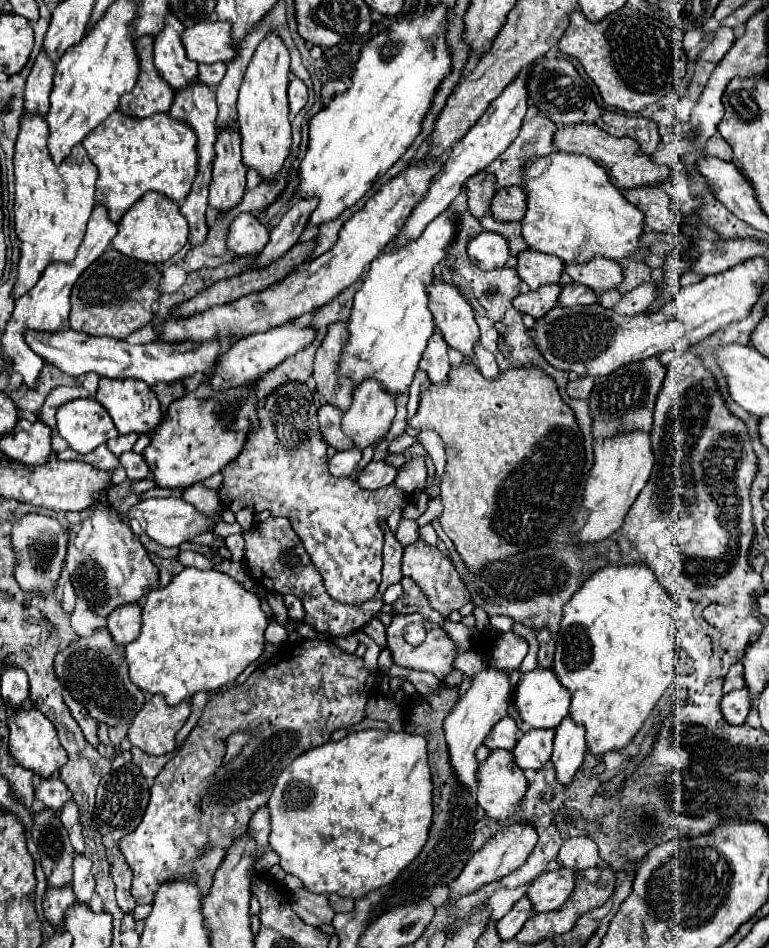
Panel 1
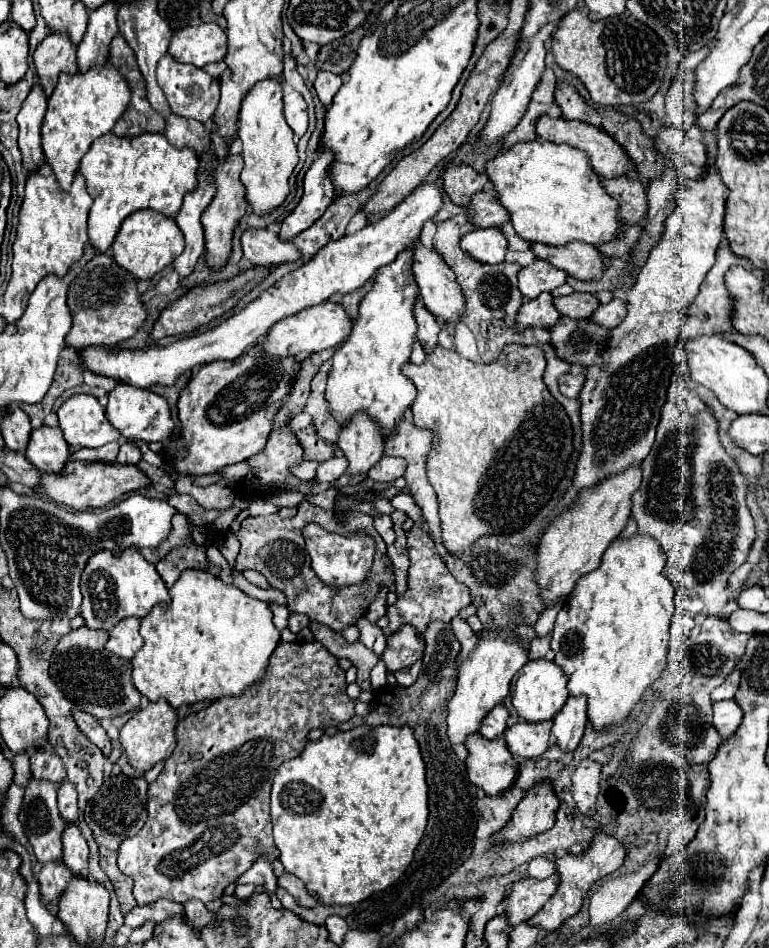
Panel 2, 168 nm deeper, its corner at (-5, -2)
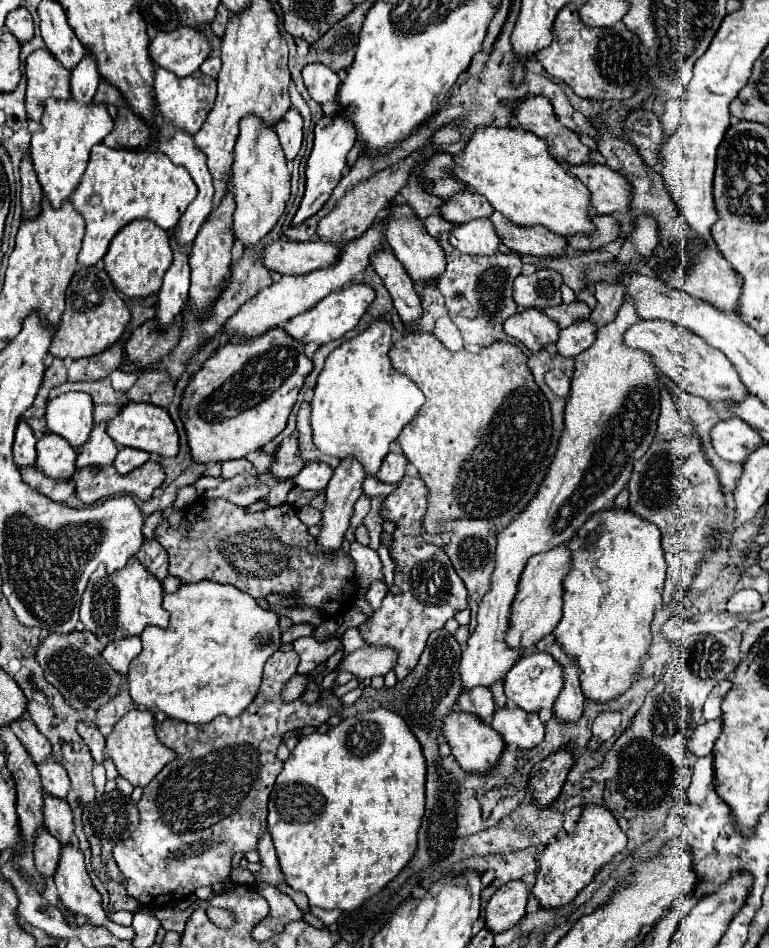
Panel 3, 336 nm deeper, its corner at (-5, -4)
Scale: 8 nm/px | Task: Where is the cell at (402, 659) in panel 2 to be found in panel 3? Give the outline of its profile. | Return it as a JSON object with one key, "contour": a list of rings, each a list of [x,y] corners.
{"contour":[[[366,644],[360,650],[348,654],[340,662],[340,670],[348,670],[356,674],[360,680],[374,678],[374,676],[386,676],[390,670],[394,670],[398,660],[398,650],[390,646],[372,646]]]}

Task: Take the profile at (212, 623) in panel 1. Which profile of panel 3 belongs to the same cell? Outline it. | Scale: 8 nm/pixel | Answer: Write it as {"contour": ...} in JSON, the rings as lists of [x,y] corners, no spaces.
{"contour":[[[208,580],[182,584],[176,592],[164,594],[164,608],[170,612],[168,628],[146,626],[140,634],[142,652],[130,662],[128,682],[132,700],[150,710],[158,708],[170,718],[192,724],[206,724],[218,714],[230,718],[238,716],[256,698],[268,656],[280,648],[278,614],[262,610],[250,594],[244,594],[234,586],[220,586]]]}

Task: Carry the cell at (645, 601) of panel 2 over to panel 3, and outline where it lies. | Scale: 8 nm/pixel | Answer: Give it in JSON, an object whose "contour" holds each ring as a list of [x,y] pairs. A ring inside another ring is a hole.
{"contour":[[[630,510],[594,514],[576,532],[570,548],[574,568],[564,580],[564,616],[554,628],[554,636],[548,634],[534,646],[540,652],[552,654],[564,666],[564,688],[554,702],[554,716],[562,724],[582,718],[586,698],[600,704],[616,700],[638,680],[642,658],[648,656],[652,644],[650,626],[656,608],[662,604],[666,580],[666,560],[658,528]],[[590,532],[602,534],[592,548],[586,546],[586,534]],[[566,654],[574,658],[578,668],[574,668],[574,662]]]}

